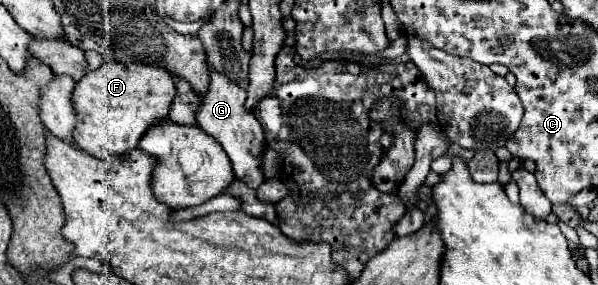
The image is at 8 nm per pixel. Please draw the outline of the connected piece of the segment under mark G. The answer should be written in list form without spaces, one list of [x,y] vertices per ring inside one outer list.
[[[210,70],[210,84],[206,94],[200,98],[196,122],[204,132],[214,136],[220,142],[220,146],[226,150],[236,178],[256,188],[264,182],[264,174],[260,172],[260,154],[266,148],[266,142],[264,142],[264,130],[256,120],[256,116],[250,110],[244,110],[244,100],[246,100],[246,90],[242,90],[238,84],[232,84],[220,72]]]

